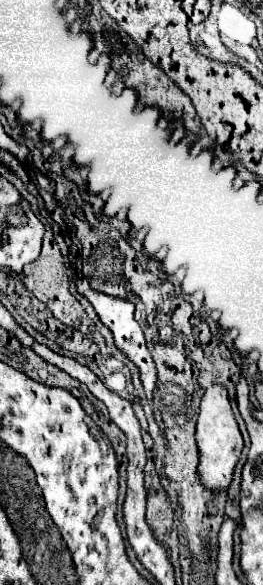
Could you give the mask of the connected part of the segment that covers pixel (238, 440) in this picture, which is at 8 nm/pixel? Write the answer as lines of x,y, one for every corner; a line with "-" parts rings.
212,385
206,389
202,403
200,403
200,413
198,413
198,425
196,425
196,443
200,449
200,465
198,473
204,483
204,487
216,491
224,489
232,481
234,467
242,455
242,433
238,429
238,421
232,413
232,405
228,399
228,389
224,385

